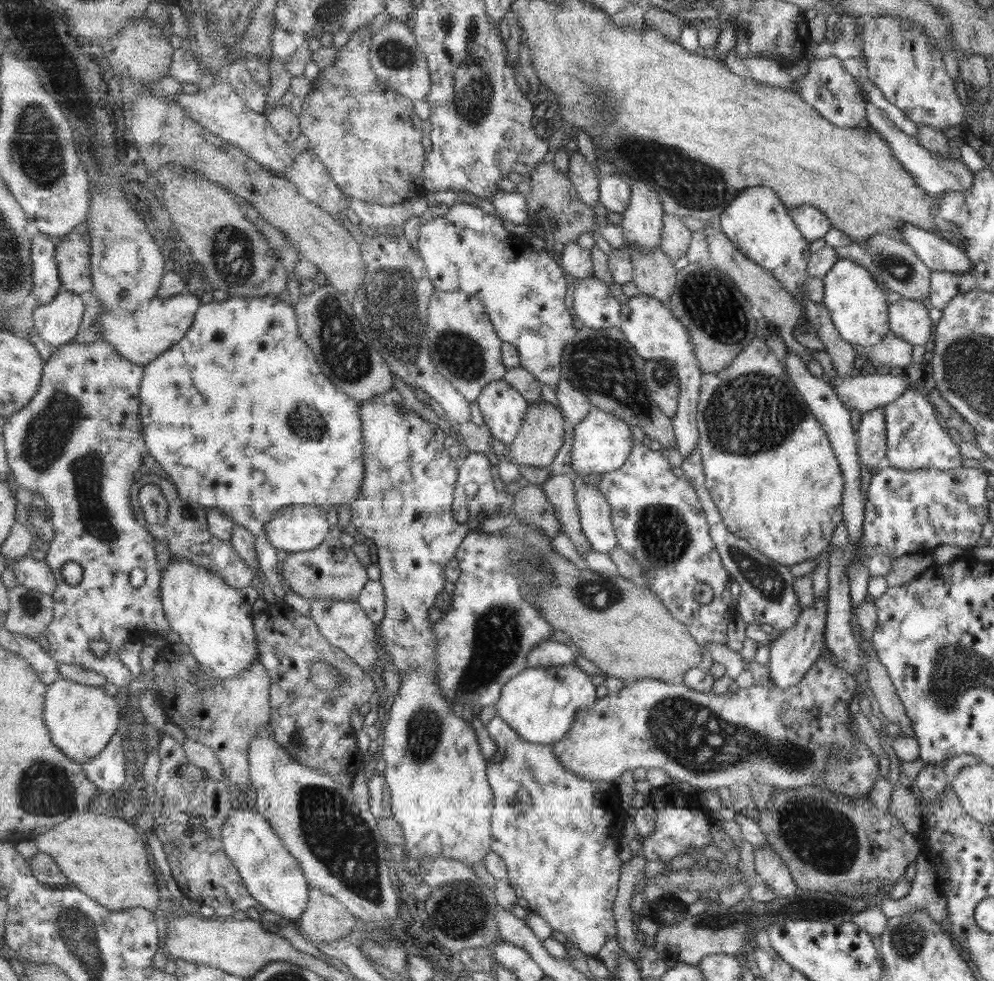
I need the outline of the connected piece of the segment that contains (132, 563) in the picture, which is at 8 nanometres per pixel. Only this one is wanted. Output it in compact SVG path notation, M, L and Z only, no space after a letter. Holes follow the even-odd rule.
M99 338L92 342L77 342L74 341L64 345L59 345L52 352L48 361L45 362L45 369L42 374L42 385L39 392L34 396L34 400L30 402L25 408L18 410L17 413L12 414L6 418L6 423L3 426L3 436L6 439L6 450L8 454L8 462L12 468L14 480L21 486L34 495L39 495L45 501L49 502L52 509L51 522L55 532L54 537L50 541L50 548L46 552L45 561L53 569L54 577L58 582L57 590L52 594L55 600L54 619L49 624L45 632L50 648L49 655L58 663L69 663L77 666L83 666L105 676L108 683L115 685L118 688L129 688L133 683L133 674L131 670L117 658L119 650L125 646L125 643L131 643L134 639L139 639L151 633L157 633L159 630L168 631L171 628L171 623L167 620L165 606L162 601L162 571L157 564L157 554L155 554L156 539L154 535L147 530L147 527L140 523L134 513L133 502L131 502L131 489L134 485L135 472L143 468L144 458L149 455L149 450L146 446L146 438L144 437L142 415L140 414L140 390L142 389L142 382L144 377L144 366L135 364L127 360L110 342L103 338ZM67 562L76 562L83 568L82 579L77 585L69 585L63 579L61 569ZM135 568L141 568L146 573L146 579L143 585L135 588L131 584L131 572ZM104 641L107 643L107 652L105 656L97 658L91 648L89 642Z

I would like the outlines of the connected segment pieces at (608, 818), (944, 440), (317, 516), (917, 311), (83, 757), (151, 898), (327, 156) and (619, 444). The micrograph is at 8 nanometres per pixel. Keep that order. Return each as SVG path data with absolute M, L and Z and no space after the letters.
M498 715L487 725L490 738L496 743L495 754L486 761L488 762L488 777L495 794L495 810L493 814L493 838L491 843L491 851L496 852L507 865L508 880L510 886L516 893L517 898L524 898L528 902L527 909L532 915L541 915L553 930L559 931L571 940L572 944L577 946L585 955L596 957L597 952L603 948L603 944L610 938L617 938L618 929L614 915L614 904L618 897L620 889L620 880L622 877L623 860L619 858L620 842L623 838L623 828L625 821L628 820L626 813L621 807L619 801L619 792L615 789L614 783L607 782L591 782L585 778L581 778L578 774L567 770L566 767L559 762L552 745L539 744L524 739L505 719L501 719Z
M907 387L900 397L882 406L882 415L885 425L885 446L888 464L901 470L909 469L935 469L946 471L963 467L961 461L965 460L959 455L959 448L952 442L947 430L940 425L940 417L934 411L933 405L915 387Z
M289 505L281 508L266 526L266 536L275 548L287 553L317 549L330 534L326 509L319 505Z
M899 298L894 304L886 306L889 332L901 338L905 342L915 346L924 346L931 334L931 321L929 312L921 301Z
M61 678L47 686L44 719L53 742L79 764L98 757L125 724L124 719L119 716L122 703L117 702L117 699L118 696L111 696L100 687L85 686L73 680Z
M103 811L73 815L35 841L40 852L50 854L57 861L72 885L109 910L143 907L155 911L160 897L153 866L149 866L145 838L125 820L117 815L106 816Z
M360 27L356 29L348 38L348 41L338 50L336 61L328 67L322 68L318 77L311 81L310 91L302 101L300 125L302 134L308 137L309 149L315 151L321 162L327 167L327 171L331 174L335 183L345 192L345 195L350 198L357 198L361 202L373 202L381 204L381 206L395 206L403 202L410 201L413 197L418 197L419 194L425 193L425 165L426 158L429 154L425 150L425 146L421 144L423 138L423 119L419 118L413 105L413 101L406 96L403 96L394 86L390 85L386 79L379 78L379 75L371 66L371 45L374 33L371 27Z
M593 406L582 423L573 425L571 468L572 473L604 474L619 470L630 458L634 449L633 434L629 425L614 414Z

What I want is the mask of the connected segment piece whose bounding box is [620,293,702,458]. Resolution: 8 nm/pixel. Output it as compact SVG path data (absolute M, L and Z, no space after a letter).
M639 294L629 298L622 305L621 330L626 334L627 340L635 347L643 358L667 360L677 368L680 380L680 395L678 413L672 418L677 437L677 450L683 456L688 457L691 452L698 450L698 429L695 422L698 401L698 388L701 382L698 362L693 354L691 335L680 318L674 316L674 312L665 306L661 299L650 295Z

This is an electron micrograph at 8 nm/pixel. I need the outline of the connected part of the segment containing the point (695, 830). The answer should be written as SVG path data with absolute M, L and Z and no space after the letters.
M667 785L654 789L653 794L657 796L658 808L655 817L657 828L655 828L655 834L648 835L642 842L644 856L648 860L659 860L664 865L681 854L687 854L689 848L699 851L711 842L709 826L707 826L709 822L705 820L701 809L695 810L686 804L682 791Z

